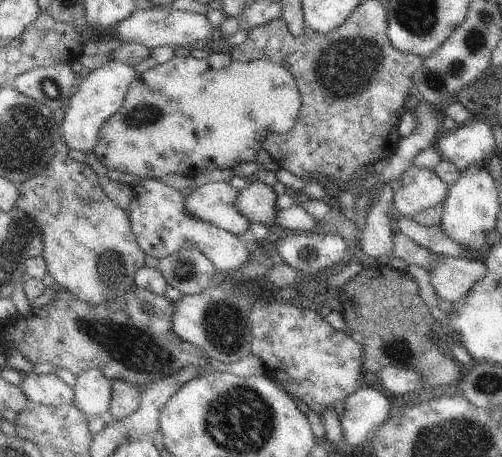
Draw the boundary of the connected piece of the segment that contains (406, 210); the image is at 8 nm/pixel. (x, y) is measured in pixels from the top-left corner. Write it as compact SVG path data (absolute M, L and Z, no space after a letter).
M410 166L394 189L393 212L395 216L414 217L418 212L430 210L444 202L449 194L446 182L442 182L434 171Z

